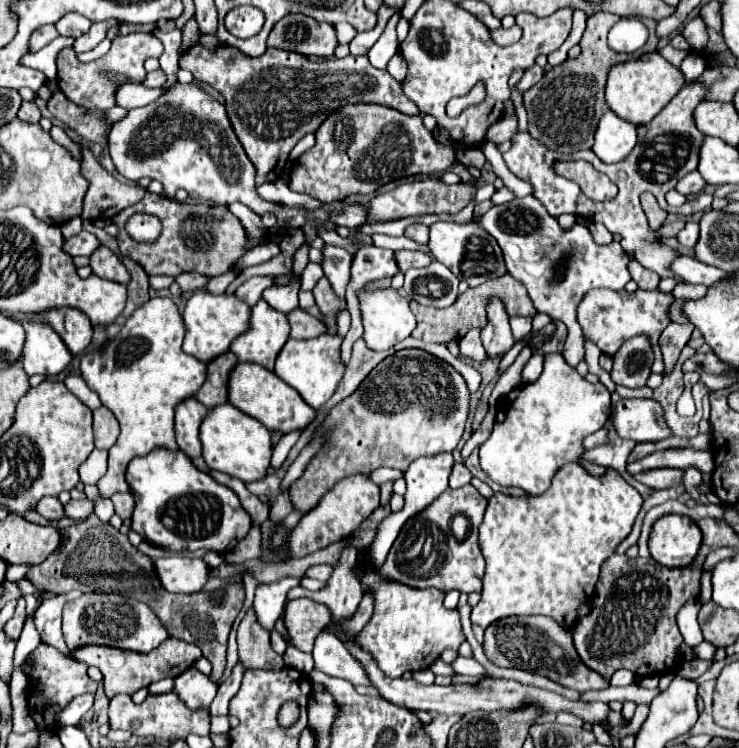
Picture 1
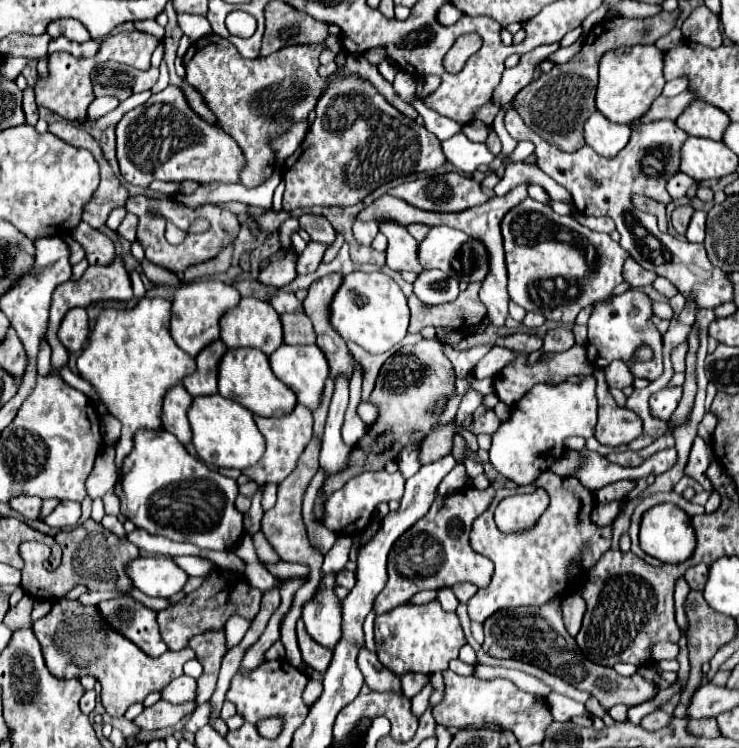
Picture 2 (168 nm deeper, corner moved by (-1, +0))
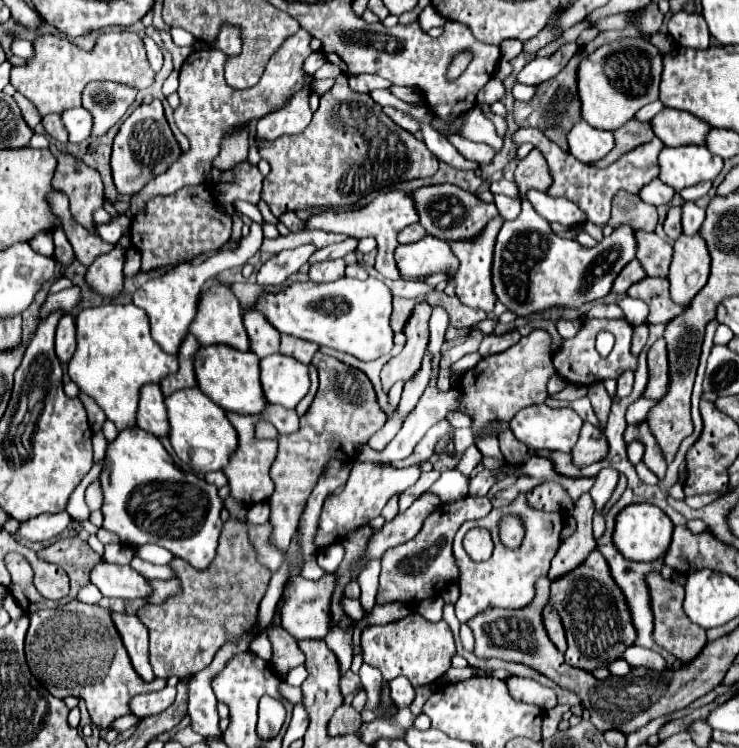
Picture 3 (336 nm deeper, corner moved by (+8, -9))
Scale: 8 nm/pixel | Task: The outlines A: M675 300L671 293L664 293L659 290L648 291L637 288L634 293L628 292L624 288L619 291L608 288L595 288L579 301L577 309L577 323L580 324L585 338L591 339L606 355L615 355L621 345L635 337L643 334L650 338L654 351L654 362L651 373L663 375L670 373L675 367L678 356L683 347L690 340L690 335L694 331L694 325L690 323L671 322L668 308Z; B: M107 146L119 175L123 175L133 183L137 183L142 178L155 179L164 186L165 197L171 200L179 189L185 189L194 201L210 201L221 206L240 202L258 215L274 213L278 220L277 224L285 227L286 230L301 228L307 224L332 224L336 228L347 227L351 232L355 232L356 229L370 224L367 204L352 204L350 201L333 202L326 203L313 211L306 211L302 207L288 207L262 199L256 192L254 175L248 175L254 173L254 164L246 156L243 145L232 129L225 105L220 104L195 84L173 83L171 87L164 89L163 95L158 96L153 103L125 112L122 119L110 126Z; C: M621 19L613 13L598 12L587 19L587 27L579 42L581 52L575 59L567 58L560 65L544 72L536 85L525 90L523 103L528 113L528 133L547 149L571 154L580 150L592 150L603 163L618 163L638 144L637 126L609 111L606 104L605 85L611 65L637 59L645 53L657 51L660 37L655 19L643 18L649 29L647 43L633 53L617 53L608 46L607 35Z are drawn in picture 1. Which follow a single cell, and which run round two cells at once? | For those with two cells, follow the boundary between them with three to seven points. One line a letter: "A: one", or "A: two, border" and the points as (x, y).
A: two, border (671, 322), (661, 331), (658, 337), (658, 345), (665, 373)
B: one
C: two, border (608, 110), (597, 121), (591, 149)

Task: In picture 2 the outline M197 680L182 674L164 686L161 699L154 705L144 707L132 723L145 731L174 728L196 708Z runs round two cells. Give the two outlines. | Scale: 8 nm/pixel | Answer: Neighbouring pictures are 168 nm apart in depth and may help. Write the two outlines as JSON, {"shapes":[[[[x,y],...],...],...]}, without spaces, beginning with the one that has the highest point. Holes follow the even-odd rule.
{"shapes":[[[[182,674],[164,686],[161,690],[161,698],[173,704],[187,704],[196,702],[197,680],[189,675]]],[[[163,698],[154,705],[144,707],[143,711],[133,719],[132,723],[145,731],[174,728],[179,722],[193,712],[196,703],[173,704]]]]}

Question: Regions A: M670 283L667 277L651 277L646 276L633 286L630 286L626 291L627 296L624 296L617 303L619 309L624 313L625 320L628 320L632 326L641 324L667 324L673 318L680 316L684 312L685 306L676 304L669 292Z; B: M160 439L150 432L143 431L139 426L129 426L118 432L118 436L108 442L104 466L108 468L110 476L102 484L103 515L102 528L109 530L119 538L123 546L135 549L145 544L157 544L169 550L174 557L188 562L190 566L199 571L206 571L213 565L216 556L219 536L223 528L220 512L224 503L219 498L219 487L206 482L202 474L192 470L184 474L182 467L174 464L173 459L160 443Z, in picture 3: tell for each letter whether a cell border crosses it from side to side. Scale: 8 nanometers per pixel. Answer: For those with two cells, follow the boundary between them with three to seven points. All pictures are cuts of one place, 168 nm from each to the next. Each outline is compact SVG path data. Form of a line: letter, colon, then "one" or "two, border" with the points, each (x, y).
A: two, border (627, 296), (639, 298), (647, 305), (648, 311), (645, 323)
B: one

